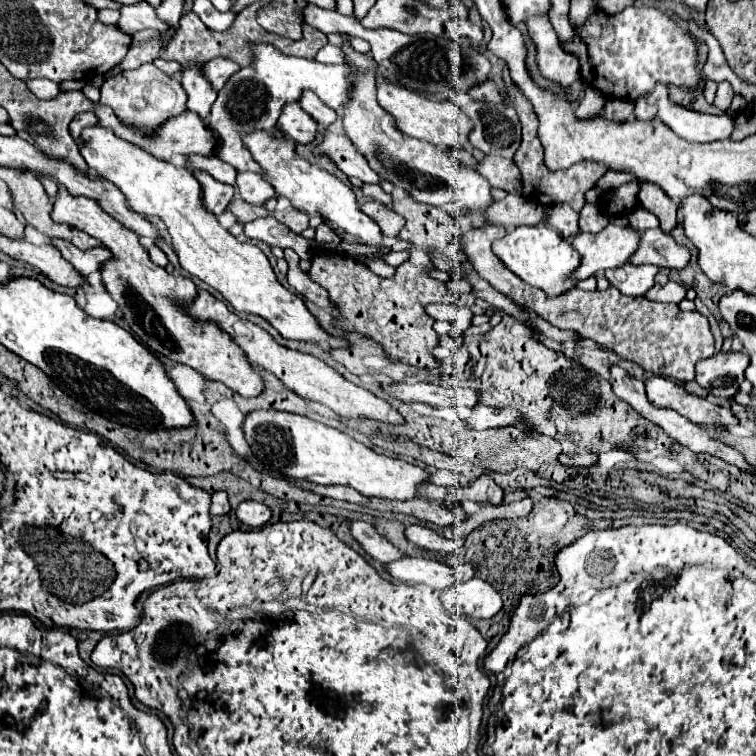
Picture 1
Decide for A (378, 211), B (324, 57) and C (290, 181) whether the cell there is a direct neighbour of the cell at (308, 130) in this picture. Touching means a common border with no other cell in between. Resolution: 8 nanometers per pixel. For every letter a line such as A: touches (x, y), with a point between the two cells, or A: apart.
A: apart
B: apart
C: touches (290, 138)

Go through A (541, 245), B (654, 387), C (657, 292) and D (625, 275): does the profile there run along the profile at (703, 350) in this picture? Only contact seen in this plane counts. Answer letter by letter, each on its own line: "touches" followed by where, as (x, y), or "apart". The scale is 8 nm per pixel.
A: touches (517, 275)
B: touches (668, 377)
C: touches (660, 302)
D: touches (624, 293)

